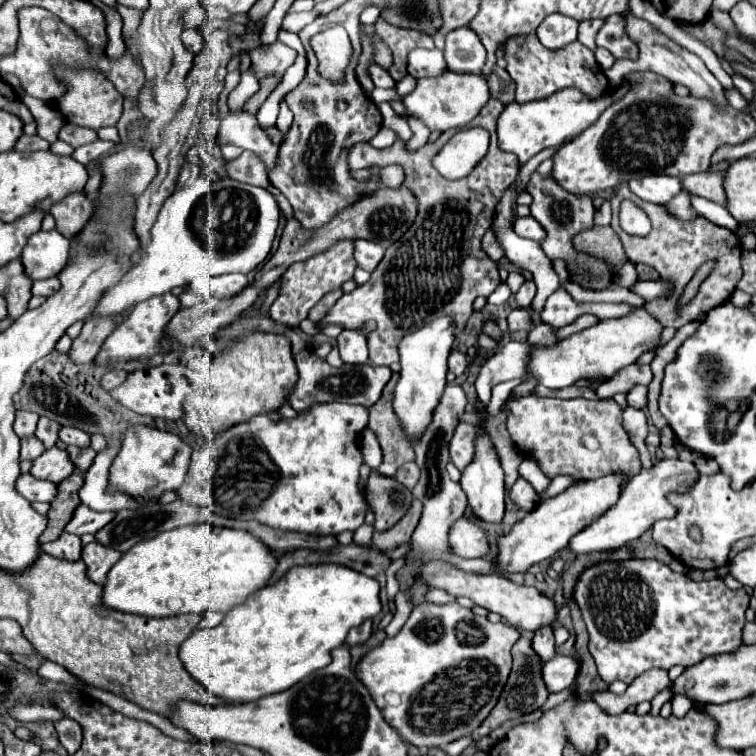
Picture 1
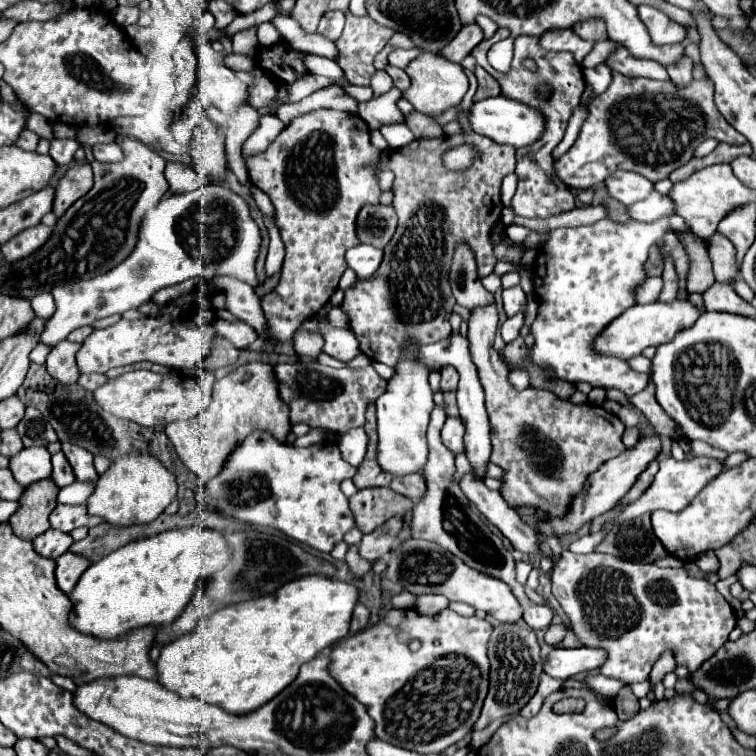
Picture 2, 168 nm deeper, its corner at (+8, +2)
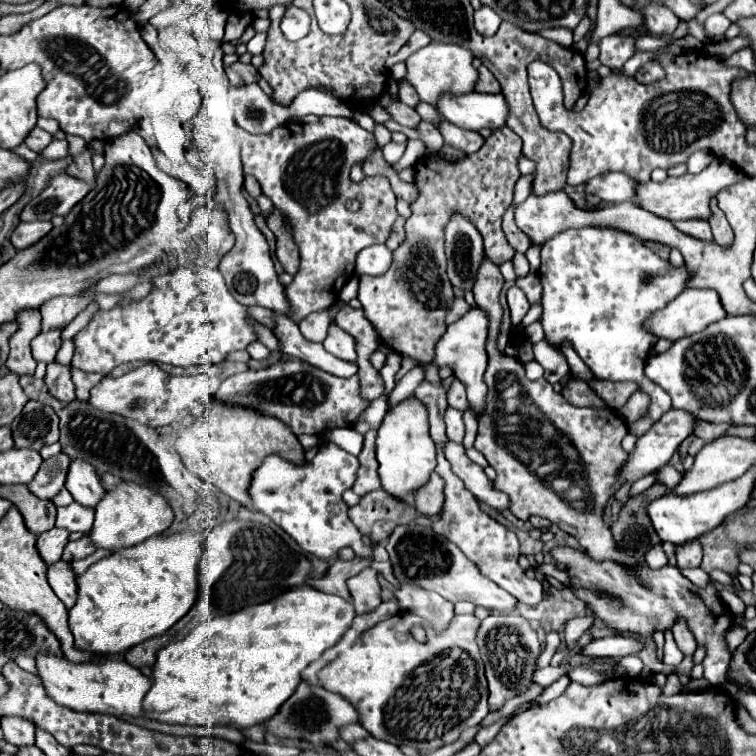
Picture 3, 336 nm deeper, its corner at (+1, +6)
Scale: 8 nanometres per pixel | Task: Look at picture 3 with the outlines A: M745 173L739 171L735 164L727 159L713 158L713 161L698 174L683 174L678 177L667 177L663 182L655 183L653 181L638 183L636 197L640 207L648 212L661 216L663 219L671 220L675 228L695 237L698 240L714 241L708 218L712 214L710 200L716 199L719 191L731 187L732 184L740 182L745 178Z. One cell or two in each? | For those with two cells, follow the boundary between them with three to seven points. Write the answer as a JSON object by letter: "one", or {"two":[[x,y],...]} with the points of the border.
{"A":{"two":[[707,221],[694,218],[677,220],[674,223]]}}

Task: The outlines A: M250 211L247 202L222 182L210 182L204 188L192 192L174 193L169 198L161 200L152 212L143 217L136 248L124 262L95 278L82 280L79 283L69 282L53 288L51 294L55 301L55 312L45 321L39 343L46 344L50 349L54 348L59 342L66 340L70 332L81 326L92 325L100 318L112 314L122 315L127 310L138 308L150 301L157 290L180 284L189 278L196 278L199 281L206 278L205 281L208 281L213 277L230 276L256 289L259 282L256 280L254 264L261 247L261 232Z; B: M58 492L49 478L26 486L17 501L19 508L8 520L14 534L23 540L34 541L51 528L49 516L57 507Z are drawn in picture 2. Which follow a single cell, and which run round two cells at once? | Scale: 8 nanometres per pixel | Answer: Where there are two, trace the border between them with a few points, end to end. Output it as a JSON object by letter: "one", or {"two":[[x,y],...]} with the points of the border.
{"A":"one","B":"one"}

